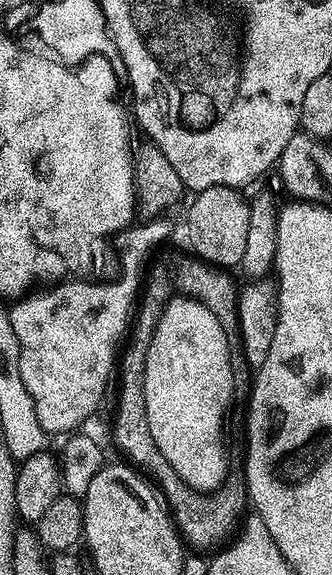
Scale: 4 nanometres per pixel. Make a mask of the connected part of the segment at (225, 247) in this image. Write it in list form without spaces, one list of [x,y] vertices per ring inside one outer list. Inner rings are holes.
[[[207,188],[201,192],[195,193],[191,198],[192,205],[188,208],[188,240],[192,243],[191,250],[201,261],[207,262],[213,266],[219,266],[225,270],[235,269],[242,262],[242,254],[246,254],[246,229],[250,227],[250,210],[248,209],[249,201],[247,199],[243,200],[240,197],[241,193],[234,188]]]

